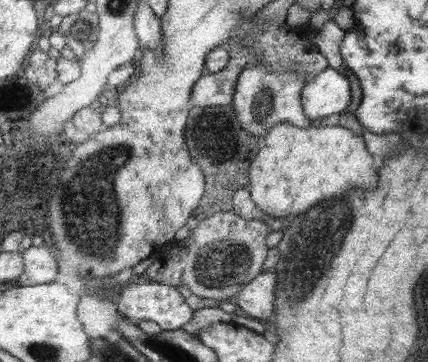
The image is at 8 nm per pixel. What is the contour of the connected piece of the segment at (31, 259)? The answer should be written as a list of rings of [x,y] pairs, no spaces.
[[[31,246],[23,252],[24,274],[16,281],[21,286],[35,286],[50,284],[56,280],[59,269],[56,261],[56,250],[50,250],[40,246]]]

